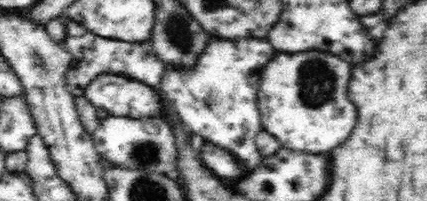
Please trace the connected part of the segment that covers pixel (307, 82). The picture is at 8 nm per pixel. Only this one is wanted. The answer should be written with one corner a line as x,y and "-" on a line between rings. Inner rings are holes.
300,52
298,56
274,56
274,60
270,60
266,67
262,68
261,82
258,88
258,111
260,111
262,128
268,131
271,135
274,135
282,148
287,150
293,150
293,152
304,152
305,154
322,154
322,152
328,152
336,146
340,146
352,132
354,124
356,124
356,106
350,102
346,90
348,90
348,82
350,82
350,64
344,62
339,56
332,54
332,56
326,56
326,52

